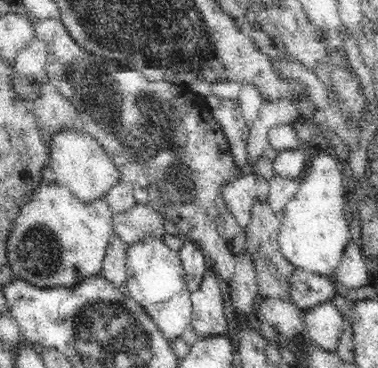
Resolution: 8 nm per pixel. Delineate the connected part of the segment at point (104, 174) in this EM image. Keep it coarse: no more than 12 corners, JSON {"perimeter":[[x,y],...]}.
{"perimeter":[[86,132],[53,141],[54,184],[86,205],[122,180]]}

